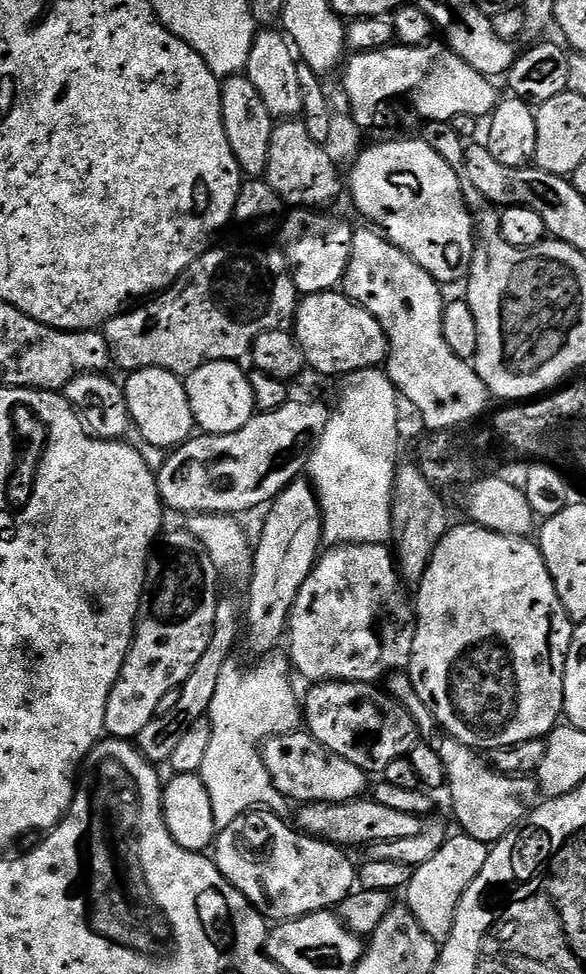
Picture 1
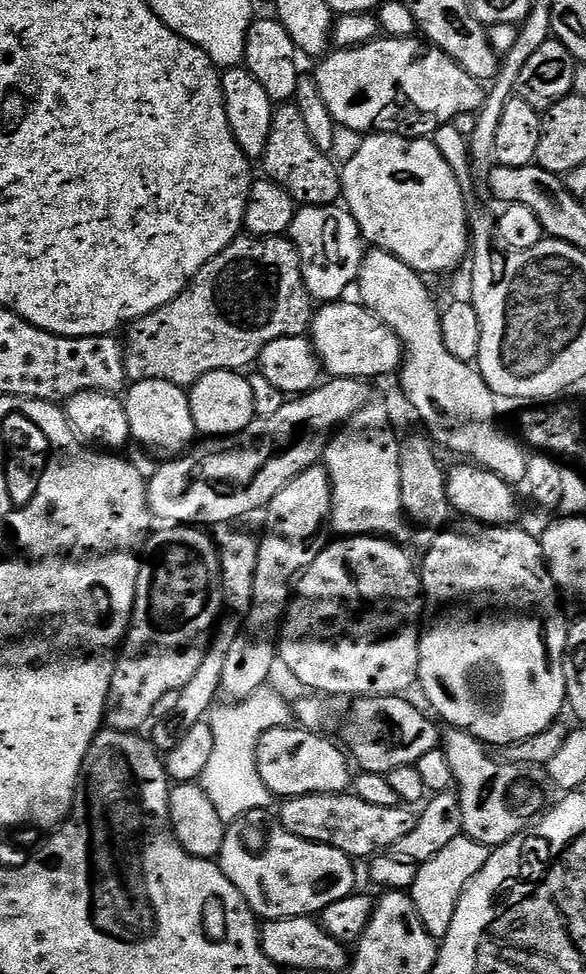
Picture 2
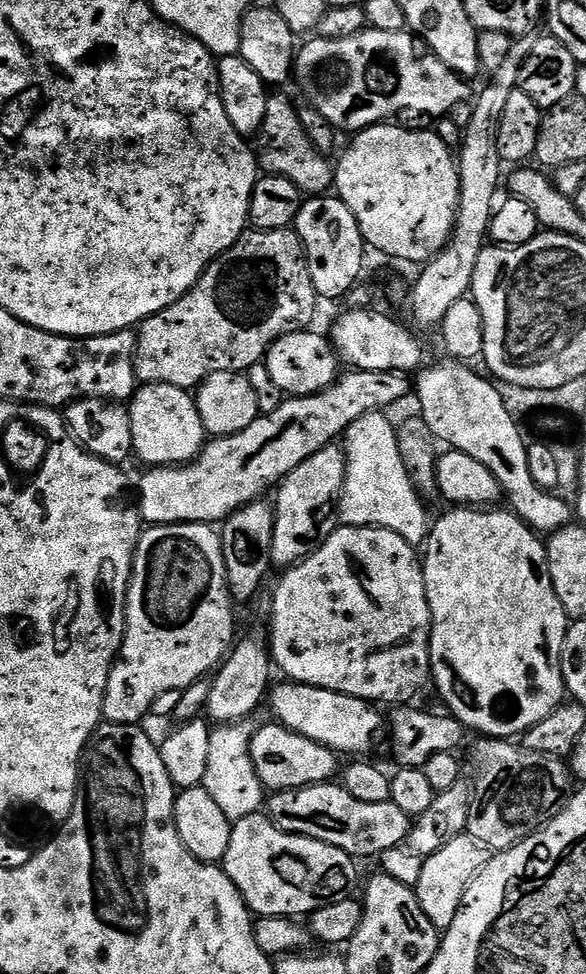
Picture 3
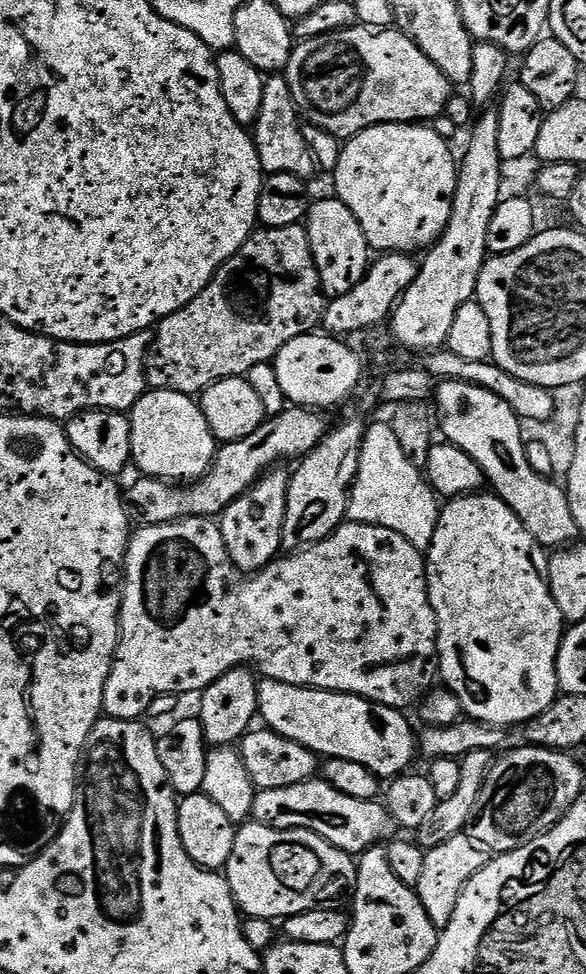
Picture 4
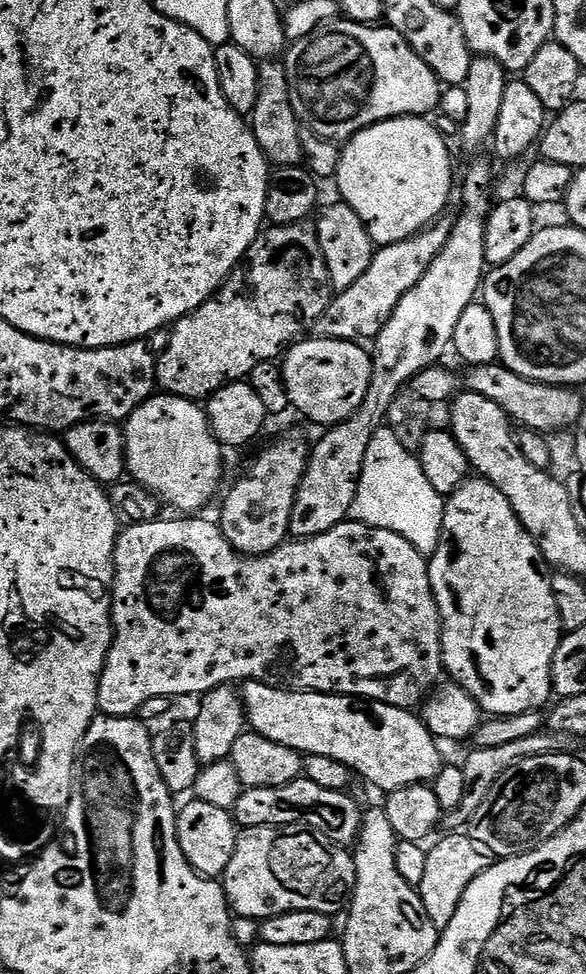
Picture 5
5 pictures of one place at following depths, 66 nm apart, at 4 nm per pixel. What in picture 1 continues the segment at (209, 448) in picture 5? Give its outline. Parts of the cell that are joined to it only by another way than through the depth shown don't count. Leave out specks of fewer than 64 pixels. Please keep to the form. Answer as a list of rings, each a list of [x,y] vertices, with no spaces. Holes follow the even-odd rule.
[[[147,368],[127,373],[122,387],[128,412],[138,436],[163,450],[175,450],[193,435],[196,419],[190,410],[190,398],[184,389],[184,380],[170,370]]]

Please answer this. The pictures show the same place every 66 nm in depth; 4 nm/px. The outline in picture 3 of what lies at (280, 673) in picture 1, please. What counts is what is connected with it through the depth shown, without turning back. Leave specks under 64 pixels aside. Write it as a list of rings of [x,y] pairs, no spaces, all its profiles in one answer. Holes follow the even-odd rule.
[[[248,722],[225,724],[212,728],[210,759],[206,762],[206,778],[202,787],[214,798],[222,814],[230,821],[257,815],[265,807],[266,789],[256,777],[254,762],[250,758],[250,741],[254,731]]]

